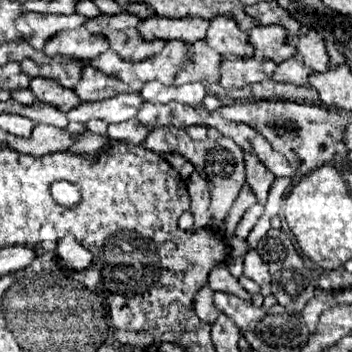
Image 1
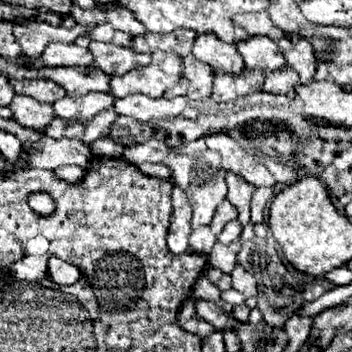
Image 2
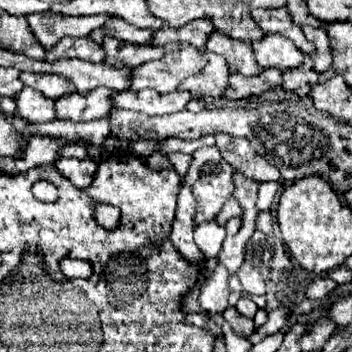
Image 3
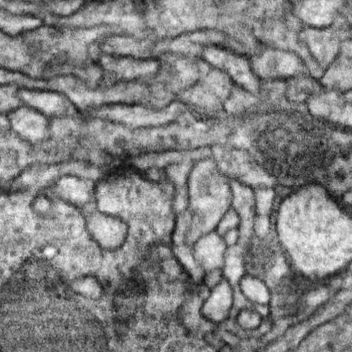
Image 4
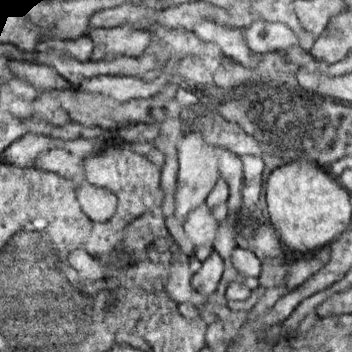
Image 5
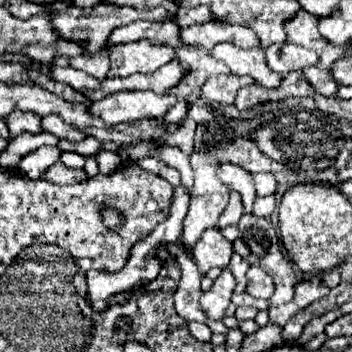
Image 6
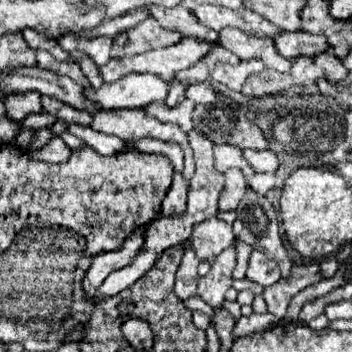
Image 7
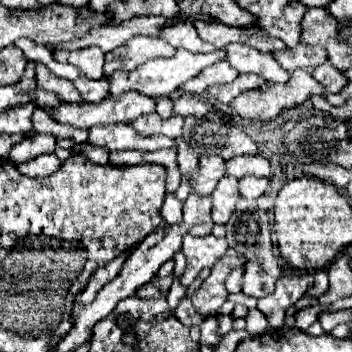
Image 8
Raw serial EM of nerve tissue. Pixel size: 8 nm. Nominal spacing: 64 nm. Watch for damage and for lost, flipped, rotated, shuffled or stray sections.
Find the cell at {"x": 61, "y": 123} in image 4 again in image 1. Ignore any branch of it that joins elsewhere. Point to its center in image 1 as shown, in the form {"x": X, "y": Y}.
{"x": 95, "y": 87}

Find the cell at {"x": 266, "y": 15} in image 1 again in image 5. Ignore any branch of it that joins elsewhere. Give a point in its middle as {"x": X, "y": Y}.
{"x": 278, "y": 7}

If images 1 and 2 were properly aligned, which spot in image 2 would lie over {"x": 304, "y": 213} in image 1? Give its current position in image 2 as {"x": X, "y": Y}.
{"x": 289, "y": 223}

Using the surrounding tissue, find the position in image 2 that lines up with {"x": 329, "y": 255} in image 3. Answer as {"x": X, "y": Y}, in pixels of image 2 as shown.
{"x": 322, "y": 259}

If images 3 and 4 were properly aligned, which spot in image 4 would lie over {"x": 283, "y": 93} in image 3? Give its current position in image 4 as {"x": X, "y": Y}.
{"x": 279, "y": 101}

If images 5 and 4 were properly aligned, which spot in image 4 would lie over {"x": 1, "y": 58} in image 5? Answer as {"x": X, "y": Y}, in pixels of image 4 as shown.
{"x": 11, "y": 86}

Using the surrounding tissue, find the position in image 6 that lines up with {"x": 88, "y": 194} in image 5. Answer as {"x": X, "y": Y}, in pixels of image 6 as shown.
{"x": 101, "y": 209}

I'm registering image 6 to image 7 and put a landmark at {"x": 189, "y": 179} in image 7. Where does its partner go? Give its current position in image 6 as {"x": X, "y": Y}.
{"x": 187, "y": 198}

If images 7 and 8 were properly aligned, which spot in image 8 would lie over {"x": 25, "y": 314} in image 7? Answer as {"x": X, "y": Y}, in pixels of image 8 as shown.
{"x": 21, "y": 328}

